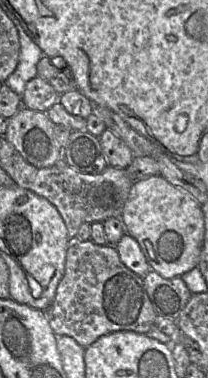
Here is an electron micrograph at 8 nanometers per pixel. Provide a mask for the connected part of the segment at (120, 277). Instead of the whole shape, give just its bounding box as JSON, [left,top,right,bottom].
[43,237,157,348]

